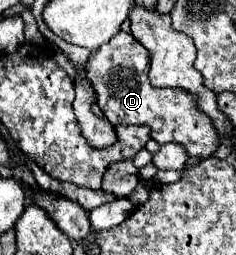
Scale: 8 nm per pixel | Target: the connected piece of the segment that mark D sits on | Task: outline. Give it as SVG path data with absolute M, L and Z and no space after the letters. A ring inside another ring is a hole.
M120 31L118 35L114 35L108 43L104 43L88 61L88 77L94 83L94 89L98 91L98 107L102 109L102 113L110 119L112 125L150 125L152 127L152 139L160 145L164 143L180 143L188 155L200 155L200 157L208 157L218 145L218 133L212 127L210 119L206 119L206 115L196 111L196 99L190 99L190 95L182 89L158 89L152 87L148 81L148 71L150 71L150 55L144 49L144 45L140 45L132 33L124 33Z

